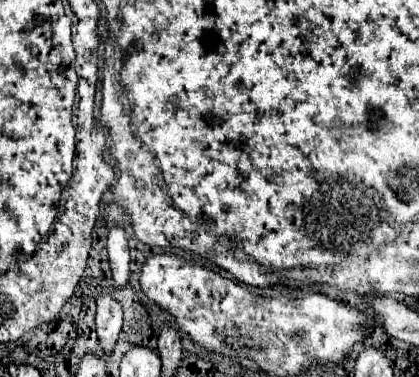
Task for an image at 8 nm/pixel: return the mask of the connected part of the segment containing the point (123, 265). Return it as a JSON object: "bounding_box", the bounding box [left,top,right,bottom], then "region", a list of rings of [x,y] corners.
{"bounding_box":[108,228,130,288],"region":[[[112,228],[108,236],[108,262],[112,270],[112,286],[114,288],[124,288],[128,284],[128,274],[130,274],[130,254],[128,254],[128,240],[124,236],[122,228]]]}

